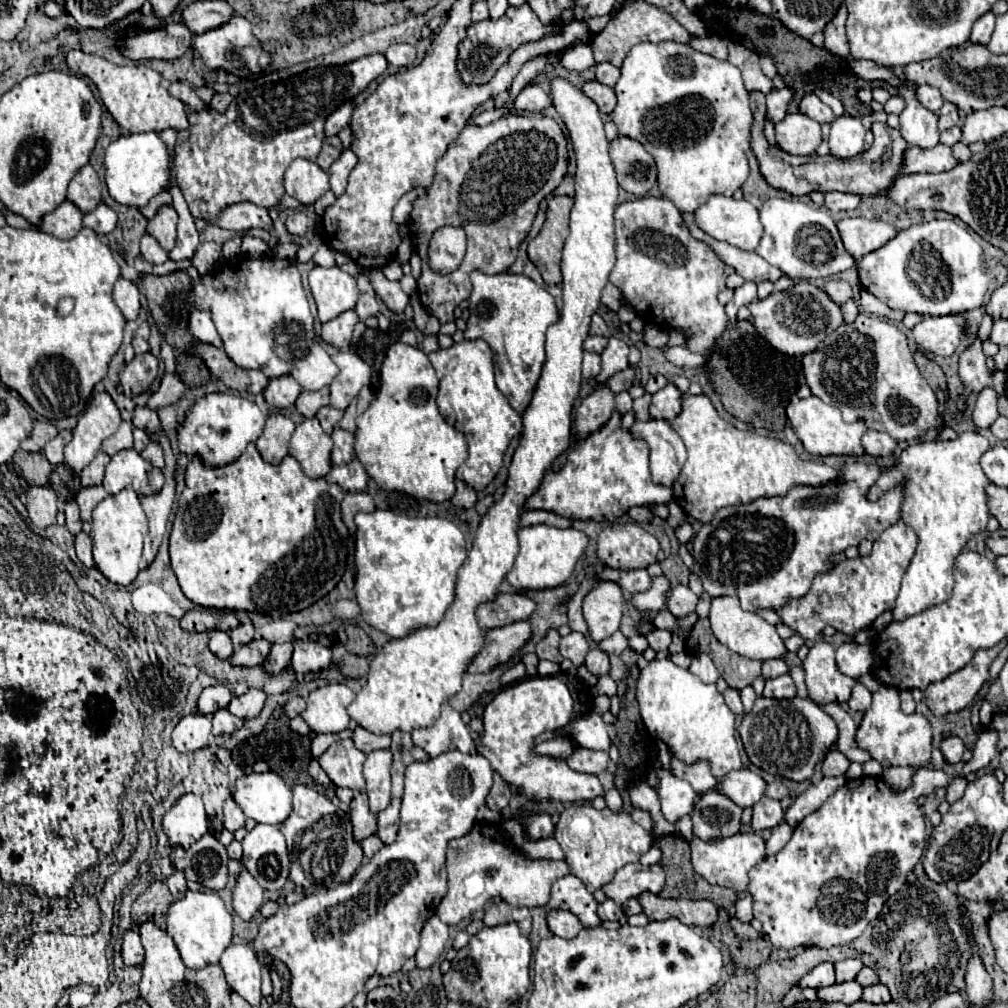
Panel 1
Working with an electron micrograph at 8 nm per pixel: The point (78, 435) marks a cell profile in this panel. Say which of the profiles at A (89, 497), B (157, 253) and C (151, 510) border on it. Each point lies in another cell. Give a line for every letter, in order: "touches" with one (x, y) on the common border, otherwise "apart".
A: apart
B: apart
C: apart

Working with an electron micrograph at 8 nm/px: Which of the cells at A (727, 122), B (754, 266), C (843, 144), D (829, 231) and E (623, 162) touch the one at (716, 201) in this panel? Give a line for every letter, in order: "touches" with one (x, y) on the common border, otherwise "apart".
A: touches (711, 196)
B: touches (718, 239)
C: apart
D: touches (762, 229)
E: apart

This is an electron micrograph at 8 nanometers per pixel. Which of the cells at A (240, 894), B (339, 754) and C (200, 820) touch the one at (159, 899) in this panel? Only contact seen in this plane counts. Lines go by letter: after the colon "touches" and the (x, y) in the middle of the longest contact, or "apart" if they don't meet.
A: apart
B: apart
C: apart

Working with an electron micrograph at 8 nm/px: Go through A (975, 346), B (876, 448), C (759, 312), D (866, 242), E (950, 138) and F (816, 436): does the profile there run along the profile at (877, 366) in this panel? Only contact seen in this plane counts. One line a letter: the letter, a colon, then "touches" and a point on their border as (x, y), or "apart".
A: apart
B: touches (883, 431)
C: touches (822, 341)
D: apart
E: apart
F: touches (840, 411)

